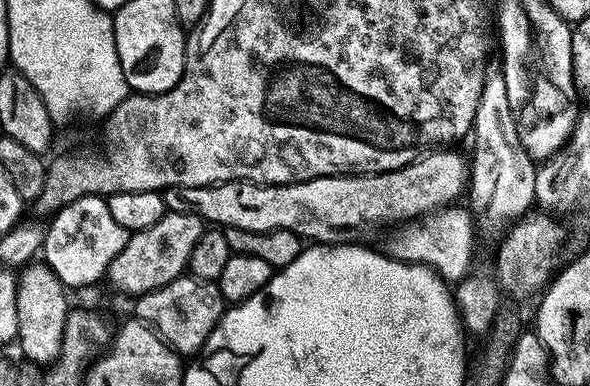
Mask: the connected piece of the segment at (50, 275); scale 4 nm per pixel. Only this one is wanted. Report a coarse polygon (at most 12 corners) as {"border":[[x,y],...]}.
{"border":[[44,262],[18,277],[18,346],[54,362],[71,310]]}

